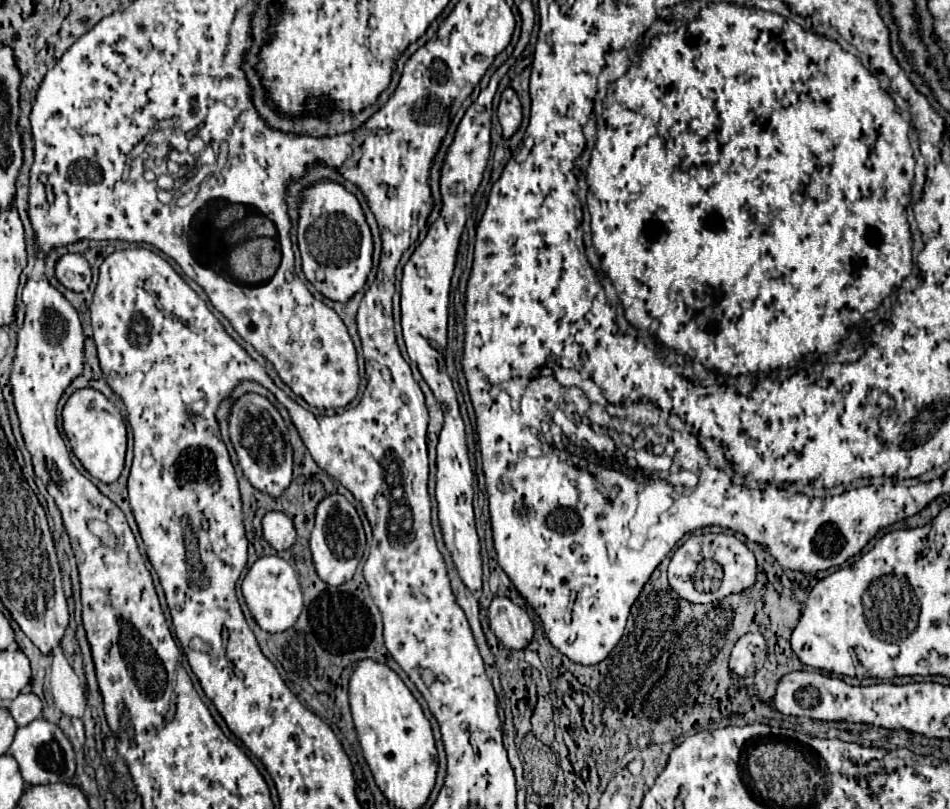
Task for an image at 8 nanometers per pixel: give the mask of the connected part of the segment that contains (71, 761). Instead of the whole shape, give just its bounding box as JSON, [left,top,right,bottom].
[9,718,75,784]

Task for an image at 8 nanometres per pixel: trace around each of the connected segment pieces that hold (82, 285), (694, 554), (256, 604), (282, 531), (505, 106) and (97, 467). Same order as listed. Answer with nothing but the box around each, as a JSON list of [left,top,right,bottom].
[[55,254,91,292],[669,534,757,604],[243,556,303,632],[263,512,295,550],[497,88,521,138],[63,388,125,482]]

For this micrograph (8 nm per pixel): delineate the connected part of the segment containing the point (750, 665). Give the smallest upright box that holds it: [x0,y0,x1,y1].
[729,632,767,674]

